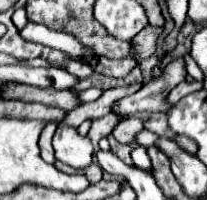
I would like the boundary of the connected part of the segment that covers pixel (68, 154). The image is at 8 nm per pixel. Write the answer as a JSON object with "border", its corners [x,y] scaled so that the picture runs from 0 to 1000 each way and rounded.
{"border":[[[290,615],[251,715],[271,745],[271,795],[290,795],[300,815],[319,815],[357,845],[406,845],[454,805],[444,705],[425,685],[377,675],[367,635]]]}

